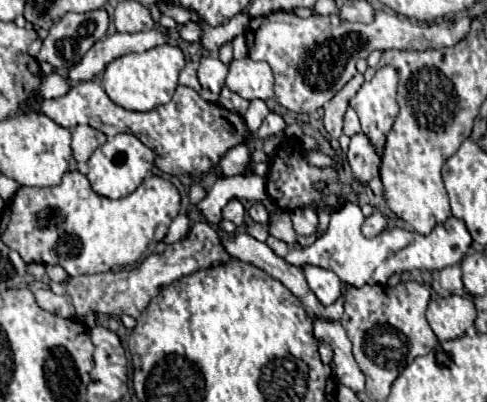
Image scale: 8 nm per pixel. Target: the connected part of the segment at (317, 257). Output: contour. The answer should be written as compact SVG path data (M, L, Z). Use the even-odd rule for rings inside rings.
M345 202L345 205L341 205L337 211L331 213L331 223L321 239L317 239L313 245L301 251L289 249L285 261L297 267L303 267L307 263L317 267L321 265L337 273L341 281L353 287L363 287L363 285L385 285L393 273L405 273L413 269L439 271L443 267L459 265L463 255L471 247L471 235L465 223L457 217L449 217L445 223L435 225L435 229L429 235L421 235L401 227L387 227L381 235L373 239L361 235L364 219L365 216L357 204Z

